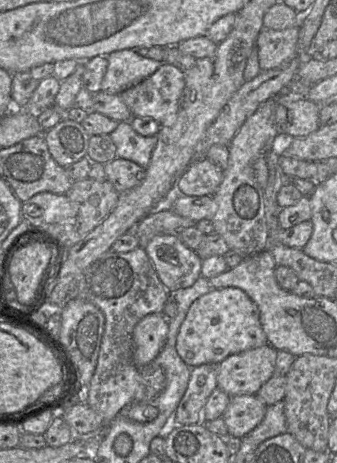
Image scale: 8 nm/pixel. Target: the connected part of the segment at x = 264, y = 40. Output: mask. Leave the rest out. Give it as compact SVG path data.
M299 24L283 30L263 28L256 39L261 71L279 68L296 57Z

